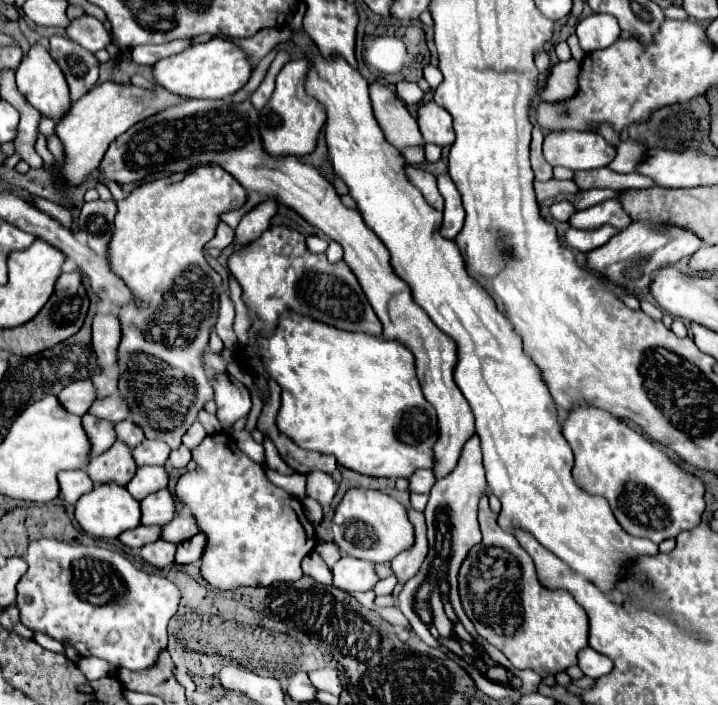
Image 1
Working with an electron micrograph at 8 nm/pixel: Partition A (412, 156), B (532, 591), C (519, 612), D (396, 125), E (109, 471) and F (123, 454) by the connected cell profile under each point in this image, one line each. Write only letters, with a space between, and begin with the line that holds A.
A
B C
D
E F

